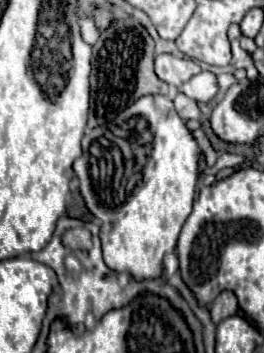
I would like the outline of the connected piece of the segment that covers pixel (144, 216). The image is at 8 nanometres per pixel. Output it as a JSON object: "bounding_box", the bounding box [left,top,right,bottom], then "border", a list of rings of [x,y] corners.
{"bounding_box":[74,94,200,280],"border":[[[148,94],[122,110],[122,114],[114,118],[114,122],[106,122],[106,126],[88,130],[82,140],[82,148],[84,154],[76,160],[74,172],[78,174],[82,184],[90,184],[88,188],[84,188],[84,200],[88,210],[102,220],[100,240],[104,250],[104,262],[112,270],[126,272],[136,280],[160,276],[162,258],[176,246],[182,224],[192,212],[200,158],[200,148],[192,130],[176,114],[174,104],[168,96]]]}

